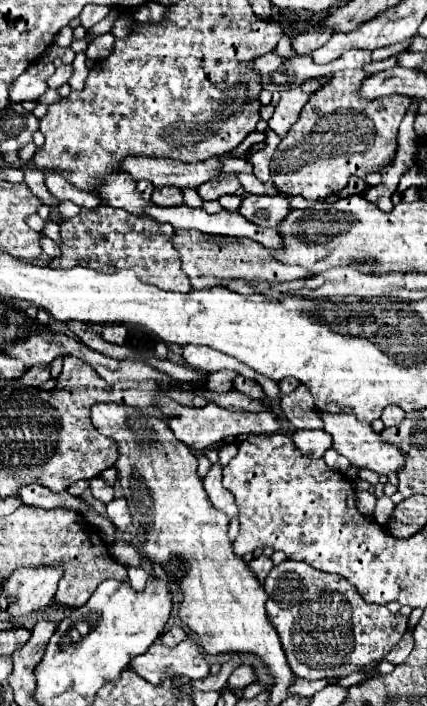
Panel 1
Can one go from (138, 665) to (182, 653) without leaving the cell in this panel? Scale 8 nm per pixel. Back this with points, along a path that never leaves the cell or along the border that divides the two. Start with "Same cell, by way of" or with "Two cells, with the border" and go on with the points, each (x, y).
Same cell, by way of (160, 662)

